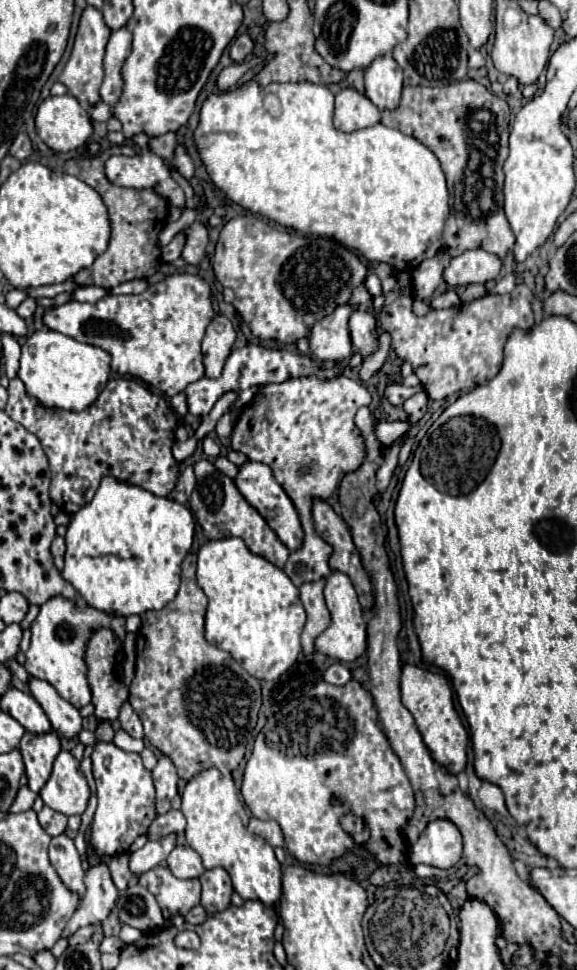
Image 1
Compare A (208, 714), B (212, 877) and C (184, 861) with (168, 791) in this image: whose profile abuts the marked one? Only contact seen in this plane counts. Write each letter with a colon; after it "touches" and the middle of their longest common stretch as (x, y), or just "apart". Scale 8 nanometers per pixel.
A: touches (174, 766)
B: apart
C: apart

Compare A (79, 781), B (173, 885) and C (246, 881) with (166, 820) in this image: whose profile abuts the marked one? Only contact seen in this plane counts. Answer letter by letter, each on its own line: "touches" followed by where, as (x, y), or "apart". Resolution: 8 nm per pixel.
A: apart
B: apart
C: touches (185, 821)

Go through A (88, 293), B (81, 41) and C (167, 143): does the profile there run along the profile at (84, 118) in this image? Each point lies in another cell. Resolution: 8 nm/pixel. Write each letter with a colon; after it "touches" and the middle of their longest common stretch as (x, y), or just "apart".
A: apart
B: touches (78, 100)
C: apart

